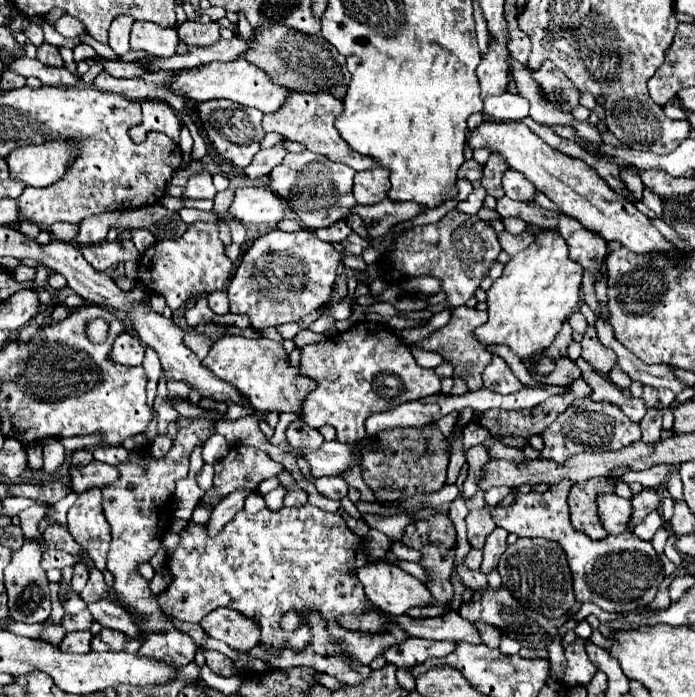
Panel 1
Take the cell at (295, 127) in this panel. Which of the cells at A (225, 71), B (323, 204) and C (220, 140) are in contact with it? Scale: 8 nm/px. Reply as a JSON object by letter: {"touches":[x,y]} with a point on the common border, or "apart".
{"A":{"touches":[280,106]},"B":{"touches":[332,160]},"C":{"touches":[262,126]}}

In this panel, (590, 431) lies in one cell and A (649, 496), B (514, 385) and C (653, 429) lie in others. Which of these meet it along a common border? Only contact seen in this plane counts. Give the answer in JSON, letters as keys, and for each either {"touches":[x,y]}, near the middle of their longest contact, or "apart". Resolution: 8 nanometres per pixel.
{"A":"apart","B":"apart","C":{"touches":[640,430]}}

